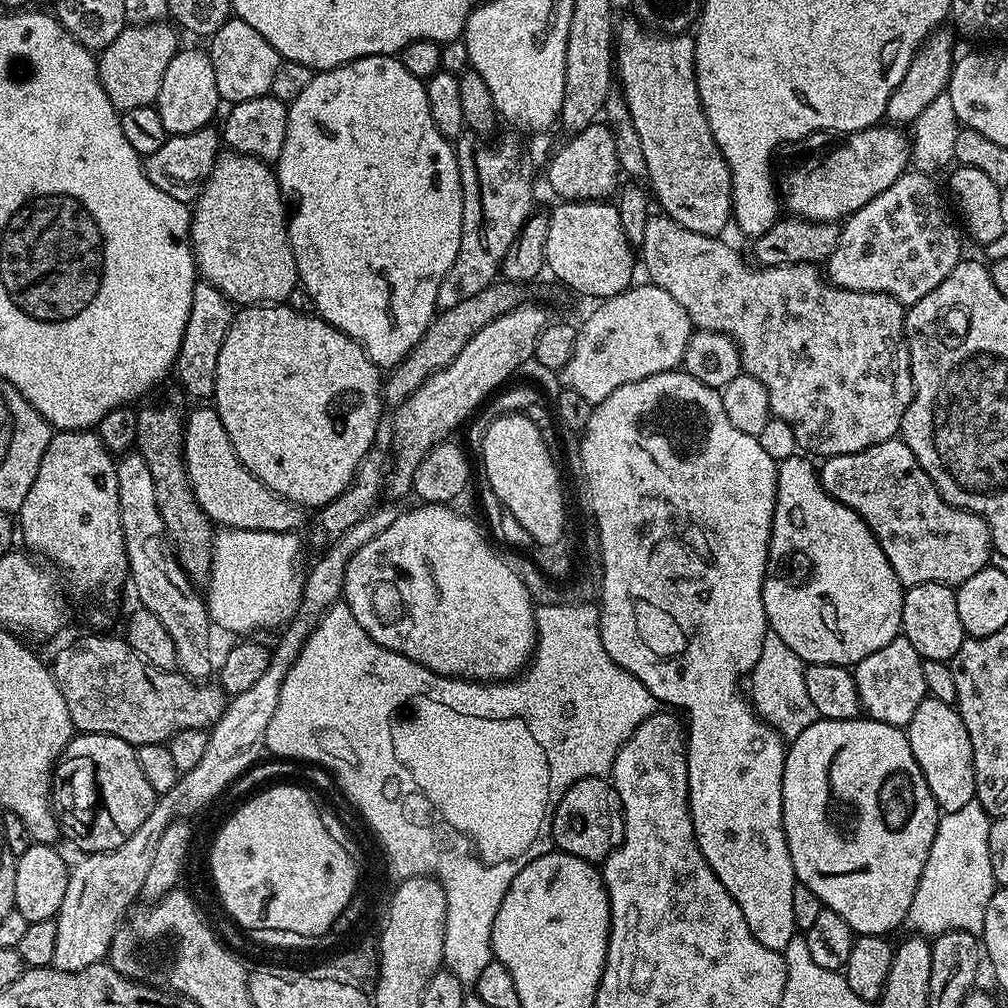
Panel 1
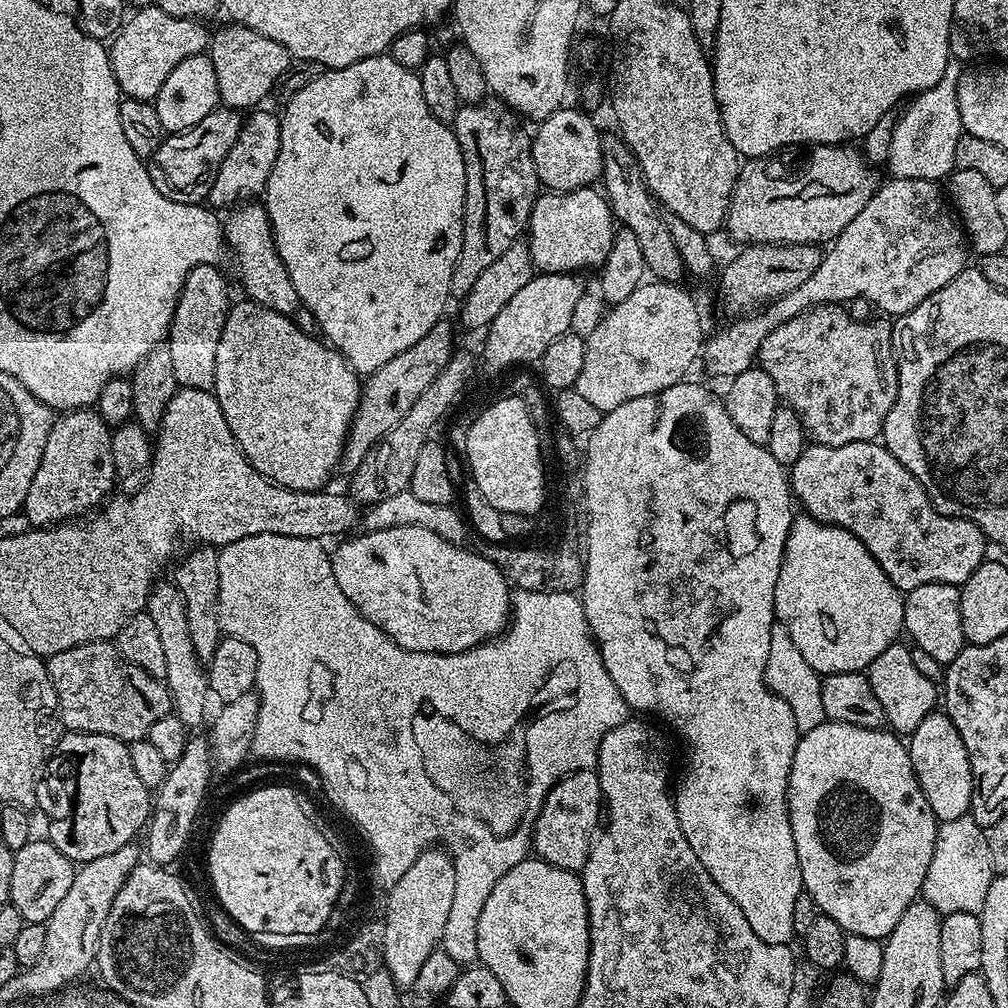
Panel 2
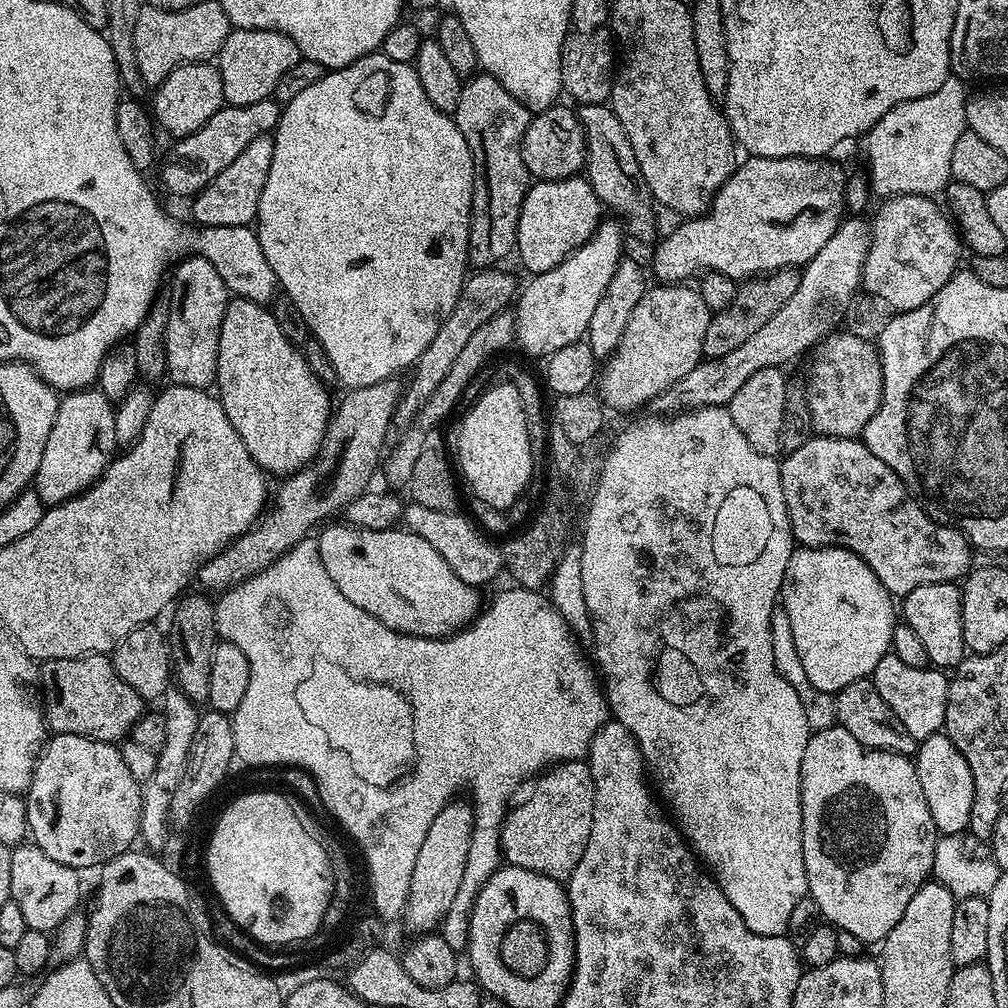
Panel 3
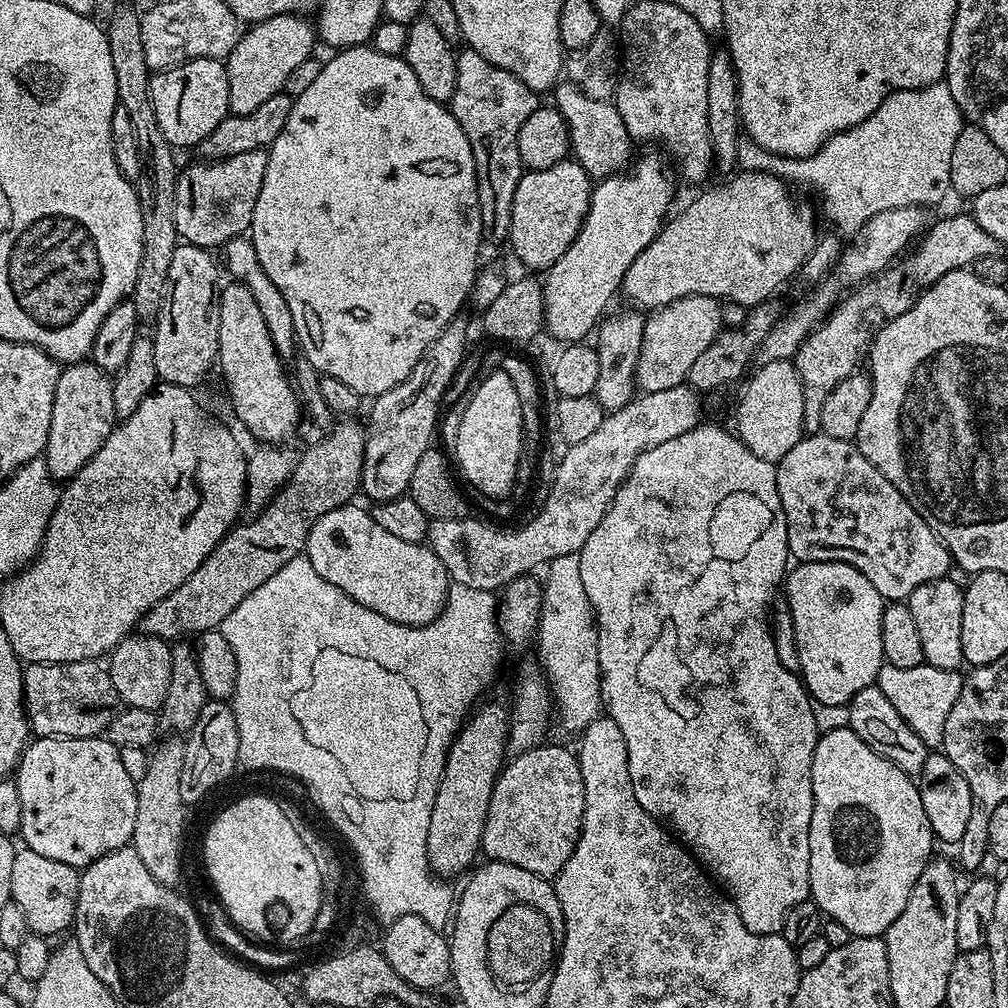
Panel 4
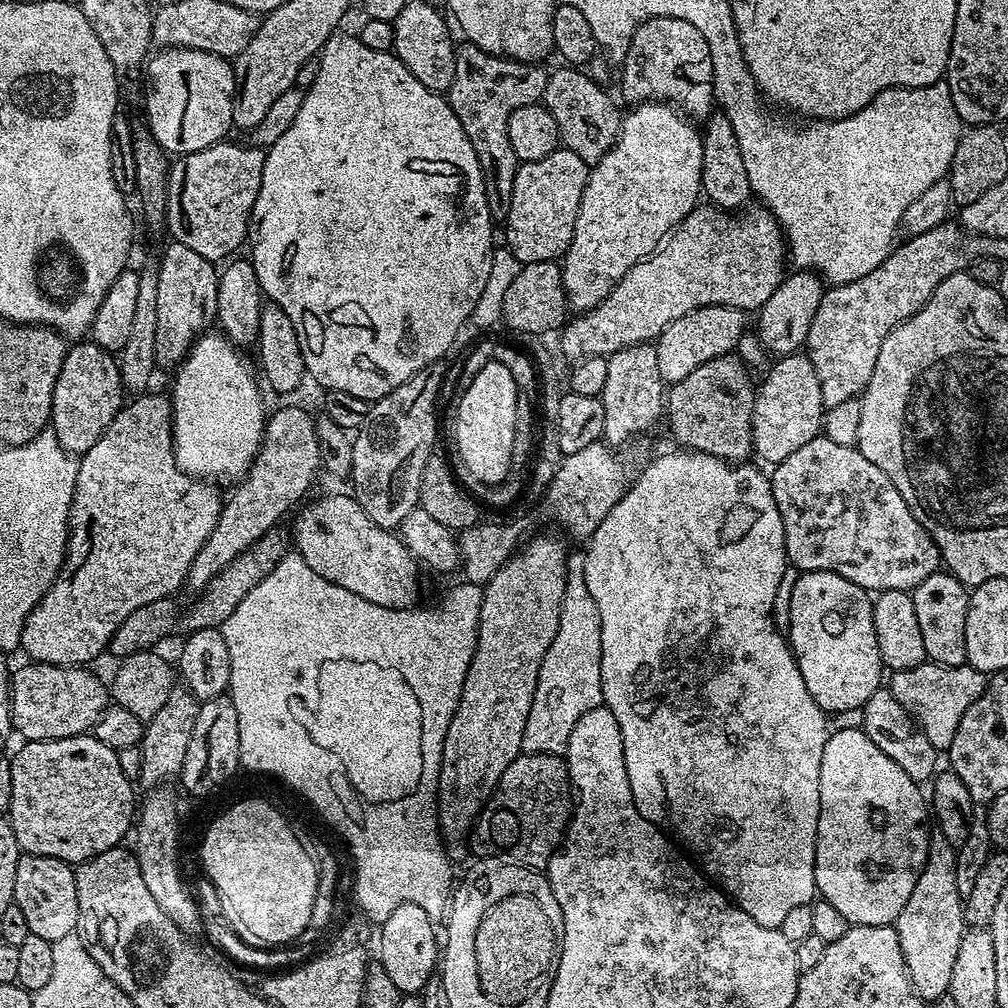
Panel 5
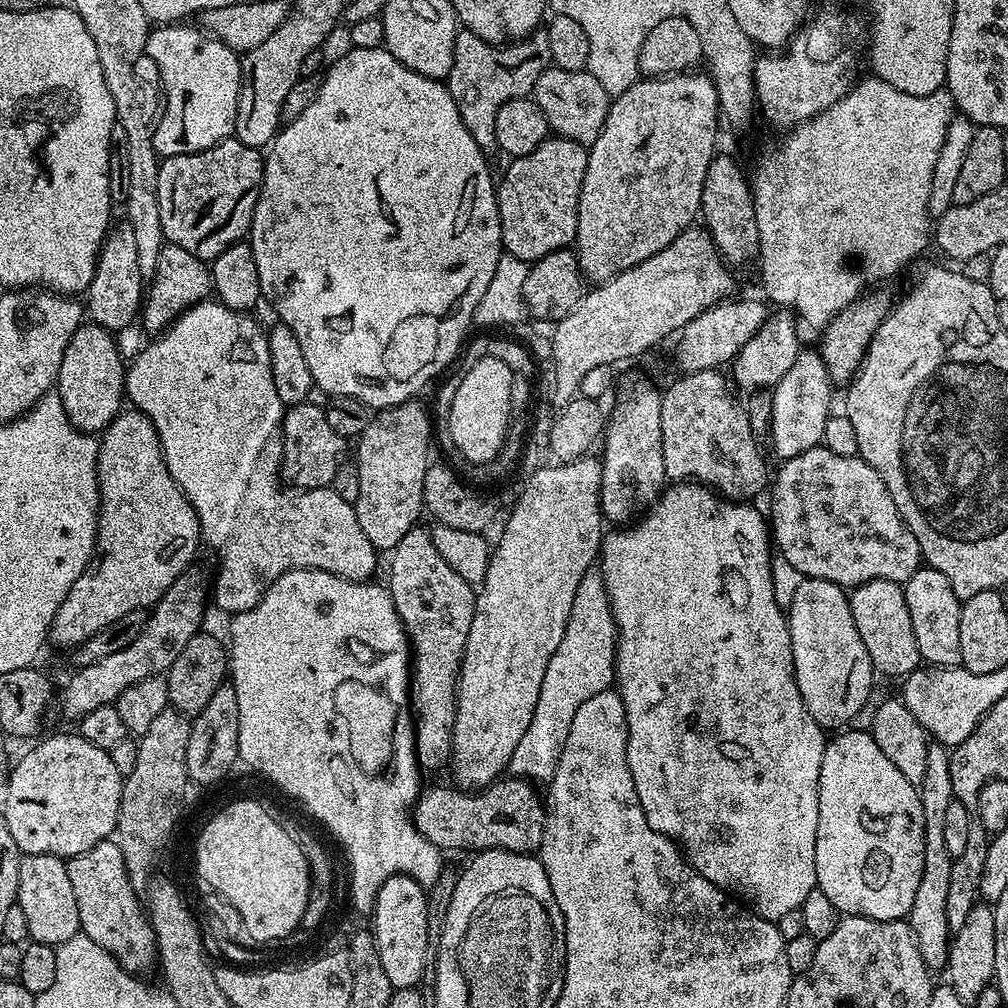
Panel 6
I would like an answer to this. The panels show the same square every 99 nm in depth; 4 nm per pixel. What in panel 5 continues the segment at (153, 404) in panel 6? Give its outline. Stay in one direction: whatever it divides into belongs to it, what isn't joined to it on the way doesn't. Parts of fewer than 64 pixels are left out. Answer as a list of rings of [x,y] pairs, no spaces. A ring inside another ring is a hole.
[[[219,331],[205,332],[199,340],[192,343],[192,349],[175,369],[176,377],[172,380],[172,392],[170,391],[172,453],[178,466],[197,480],[215,482],[220,486],[224,486],[227,480],[239,482],[244,479],[264,437],[266,411],[264,412],[264,400],[260,397],[262,384],[254,371],[253,361],[251,364],[240,352],[243,351]],[[347,495],[324,496],[321,500],[314,501],[309,508],[299,509],[301,512],[296,520],[296,540],[294,536],[295,551],[304,559],[306,566],[314,570],[314,574],[322,574],[322,578],[342,586],[342,590],[350,590],[350,594],[358,594],[358,598],[366,598],[366,602],[374,602],[387,608],[413,607],[420,596],[416,557],[395,531],[370,522],[366,510],[362,510],[355,495]]]

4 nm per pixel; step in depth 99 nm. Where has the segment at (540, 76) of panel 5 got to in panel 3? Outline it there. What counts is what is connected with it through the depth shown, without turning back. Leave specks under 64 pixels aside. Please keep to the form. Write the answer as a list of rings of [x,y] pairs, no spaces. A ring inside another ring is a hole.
[[[473,74],[460,85],[460,97],[454,113],[458,130],[466,138],[474,158],[474,186],[472,187],[472,223],[468,239],[469,265],[483,270],[513,255],[518,234],[520,207],[530,187],[526,162],[522,162],[522,142],[533,118],[498,78],[487,74]]]

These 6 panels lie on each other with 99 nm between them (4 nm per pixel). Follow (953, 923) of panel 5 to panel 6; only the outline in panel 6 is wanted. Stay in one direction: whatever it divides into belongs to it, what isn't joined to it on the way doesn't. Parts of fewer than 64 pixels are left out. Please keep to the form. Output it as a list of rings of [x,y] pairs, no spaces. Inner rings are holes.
[[[929,743],[926,750],[926,778],[918,786],[922,814],[924,815],[924,861],[922,862],[922,882],[918,882],[918,894],[914,894],[914,906],[910,906],[906,917],[912,933],[916,935],[916,945],[922,954],[929,970],[943,969],[948,963],[950,933],[946,922],[946,890],[950,890],[950,870],[952,869],[953,856],[946,850],[946,808],[954,802],[952,787],[950,786],[949,749],[943,744]]]

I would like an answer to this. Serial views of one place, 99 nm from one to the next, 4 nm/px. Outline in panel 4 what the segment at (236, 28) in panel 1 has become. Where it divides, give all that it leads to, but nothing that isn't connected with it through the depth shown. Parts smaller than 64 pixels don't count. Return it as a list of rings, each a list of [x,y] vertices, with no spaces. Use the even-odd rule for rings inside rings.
[[[278,14],[274,18],[257,20],[245,31],[244,37],[234,46],[234,50],[226,58],[228,70],[228,110],[231,115],[250,114],[262,106],[274,94],[284,91],[286,78],[301,62],[306,62],[313,55],[312,47],[318,44],[318,33],[311,19],[300,14]]]

